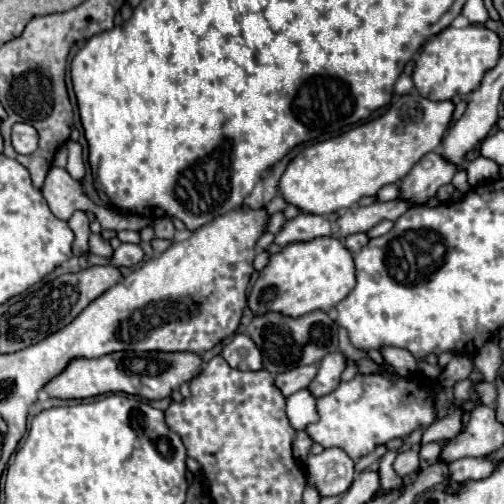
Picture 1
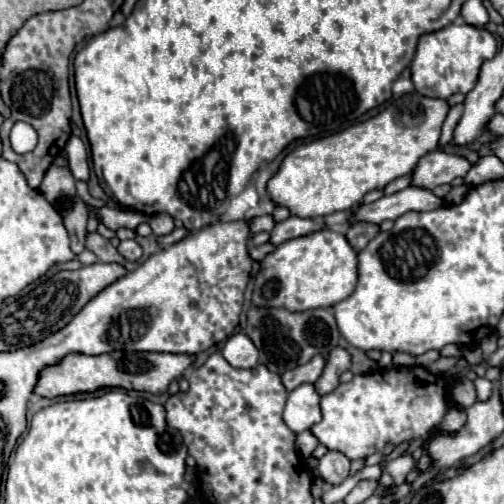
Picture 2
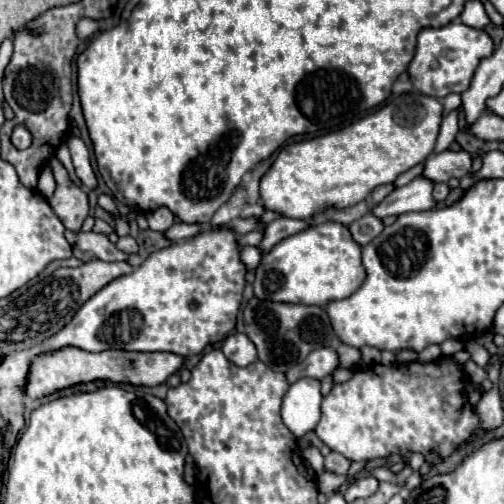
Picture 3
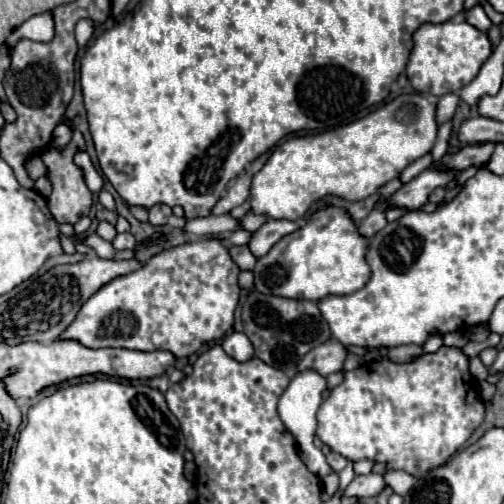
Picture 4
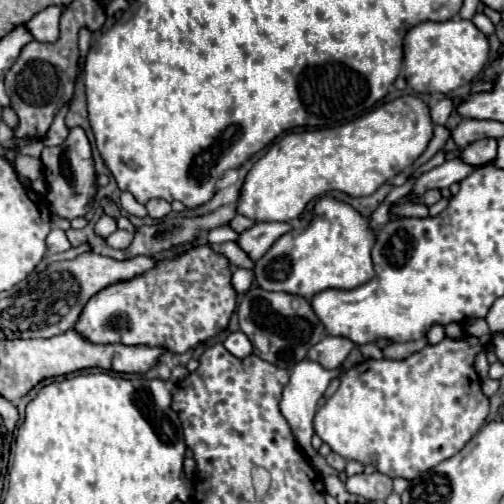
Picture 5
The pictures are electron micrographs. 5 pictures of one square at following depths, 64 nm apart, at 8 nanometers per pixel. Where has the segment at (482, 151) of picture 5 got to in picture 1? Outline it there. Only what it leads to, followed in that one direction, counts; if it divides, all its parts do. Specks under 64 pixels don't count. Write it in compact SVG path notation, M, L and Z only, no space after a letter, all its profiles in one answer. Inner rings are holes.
M428 152L402 180L400 198L414 200L416 204L426 202L428 198L436 196L436 190L440 186L448 184L454 178L458 168L458 164L444 160L444 156L440 156L438 152Z

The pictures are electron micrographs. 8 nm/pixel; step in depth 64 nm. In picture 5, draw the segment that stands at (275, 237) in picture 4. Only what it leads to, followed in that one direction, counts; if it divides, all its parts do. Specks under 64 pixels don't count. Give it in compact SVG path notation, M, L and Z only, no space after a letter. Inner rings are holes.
M256 222L252 228L238 234L236 244L250 256L252 262L256 262L288 230L288 222Z

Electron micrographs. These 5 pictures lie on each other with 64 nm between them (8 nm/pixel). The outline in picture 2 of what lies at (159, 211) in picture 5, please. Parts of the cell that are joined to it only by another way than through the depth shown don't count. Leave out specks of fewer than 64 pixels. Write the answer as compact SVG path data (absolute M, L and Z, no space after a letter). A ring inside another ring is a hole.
M164 212L152 216L152 218L148 220L148 224L150 224L150 228L152 228L152 232L154 232L156 236L170 234L170 232L174 230L174 218L168 216L168 214L164 214Z

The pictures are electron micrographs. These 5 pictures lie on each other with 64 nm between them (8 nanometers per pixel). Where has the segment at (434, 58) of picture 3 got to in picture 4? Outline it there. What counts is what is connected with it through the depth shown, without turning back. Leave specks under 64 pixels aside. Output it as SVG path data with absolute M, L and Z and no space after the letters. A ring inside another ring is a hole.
M442 22L442 24L422 24L412 36L412 52L406 64L406 76L414 90L422 94L444 96L448 92L458 92L470 84L480 66L492 54L490 40L484 32L476 30L472 24L464 22Z

